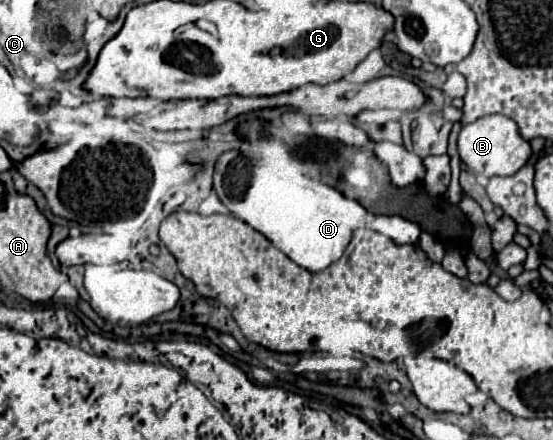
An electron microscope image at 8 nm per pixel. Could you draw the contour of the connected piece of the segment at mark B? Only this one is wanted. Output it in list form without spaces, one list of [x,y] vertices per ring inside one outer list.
[[[491,114],[483,116],[471,124],[465,124],[457,138],[457,150],[461,156],[461,162],[471,172],[481,172],[485,176],[511,176],[515,174],[531,156],[531,146],[519,136],[517,124],[503,116],[503,114]]]

